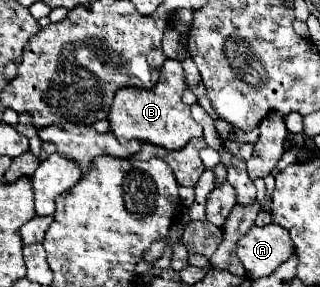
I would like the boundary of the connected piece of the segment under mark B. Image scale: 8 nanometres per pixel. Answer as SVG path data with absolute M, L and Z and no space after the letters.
M166 59L160 69L160 79L154 89L122 87L114 95L114 103L108 115L110 129L124 145L130 139L142 139L166 149L182 149L192 137L202 135L202 127L192 119L190 105L182 103L182 93L188 89L184 67L176 59Z

